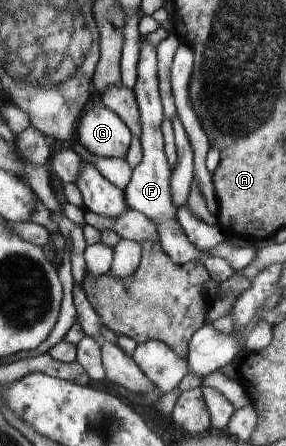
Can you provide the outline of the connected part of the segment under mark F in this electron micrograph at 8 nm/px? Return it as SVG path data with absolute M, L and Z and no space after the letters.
M141 36L141 57L139 57L137 83L132 91L137 97L139 112L142 120L143 133L140 137L142 141L142 149L145 153L142 163L132 171L132 179L127 188L124 190L127 200L133 210L143 213L147 219L153 221L155 229L159 235L162 249L169 257L173 257L175 263L188 263L191 261L202 261L207 257L223 257L229 261L229 265L233 267L235 272L244 269L250 265L258 255L257 247L250 245L248 247L235 247L229 236L217 243L217 247L213 247L211 251L205 251L197 244L190 240L187 236L186 229L182 227L178 219L178 205L174 201L174 193L172 192L172 175L173 166L166 157L165 137L162 133L163 119L165 118L165 109L162 105L161 89L158 88L158 51L153 47L145 36Z

